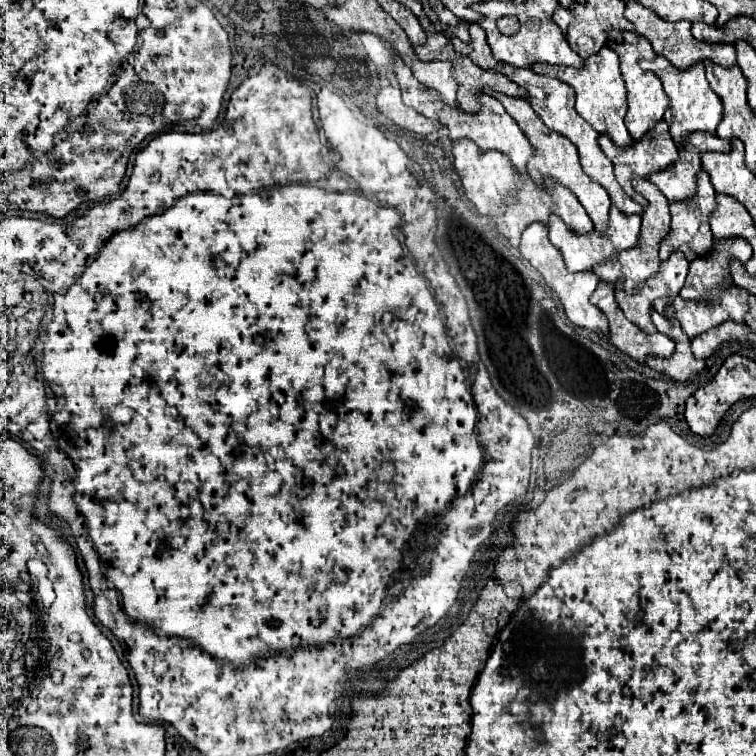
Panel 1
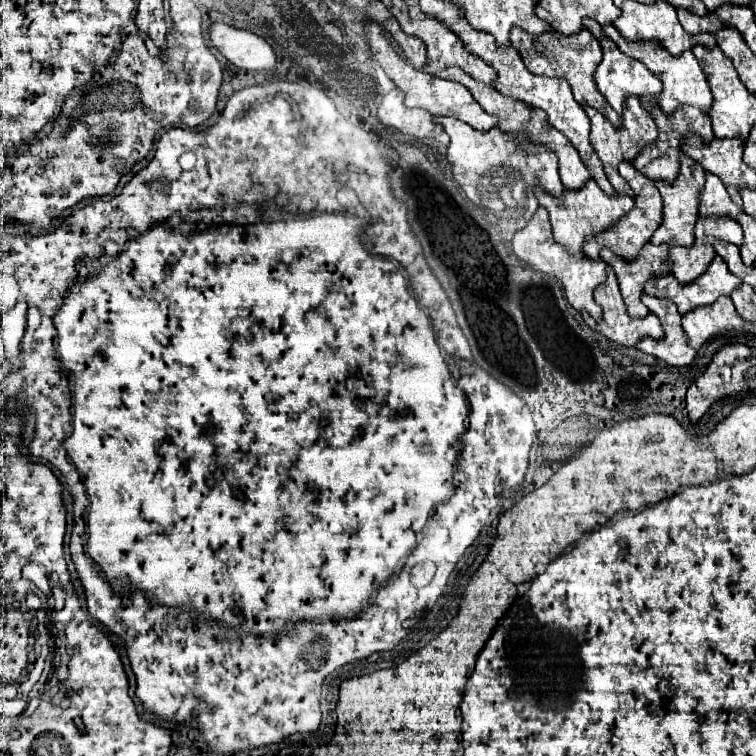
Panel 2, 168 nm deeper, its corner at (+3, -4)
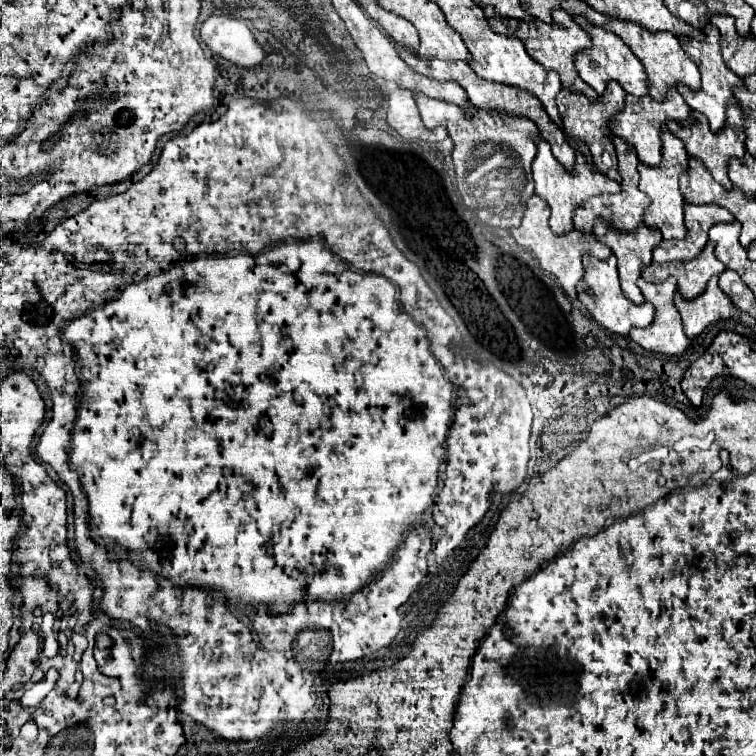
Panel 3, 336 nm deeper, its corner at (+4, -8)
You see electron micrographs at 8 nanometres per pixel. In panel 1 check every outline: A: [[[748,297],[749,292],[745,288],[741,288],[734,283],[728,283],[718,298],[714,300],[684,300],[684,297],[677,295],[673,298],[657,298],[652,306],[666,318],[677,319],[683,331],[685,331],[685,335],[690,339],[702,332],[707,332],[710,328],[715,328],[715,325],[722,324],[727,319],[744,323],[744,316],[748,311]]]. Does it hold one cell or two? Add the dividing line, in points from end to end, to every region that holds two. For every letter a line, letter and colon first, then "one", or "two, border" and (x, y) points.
A: one

